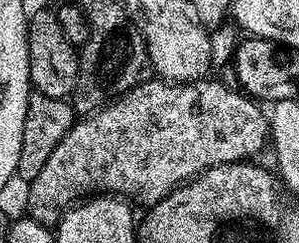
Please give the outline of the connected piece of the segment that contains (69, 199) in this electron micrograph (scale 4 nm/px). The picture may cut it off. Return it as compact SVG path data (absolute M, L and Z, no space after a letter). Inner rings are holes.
M147 79L111 100L97 110L96 115L75 120L68 135L56 143L56 151L48 155L48 163L44 163L40 175L28 182L27 189L30 190L26 193L25 212L33 221L54 227L79 199L103 191L135 202L138 200L143 207L149 207L206 169L257 158L254 156L261 151L262 144L267 144L270 135L270 122L264 109L262 113L258 106L261 104L237 88L229 89L222 81L210 80L167 83L161 79Z

